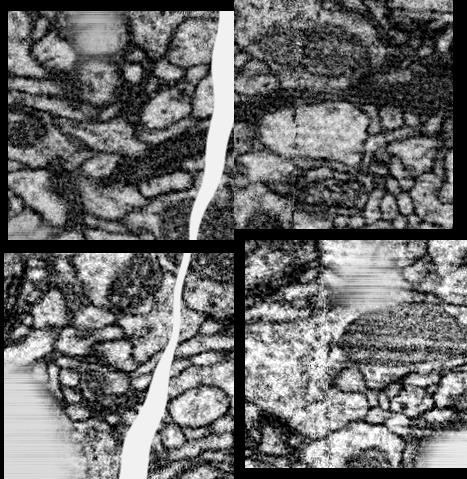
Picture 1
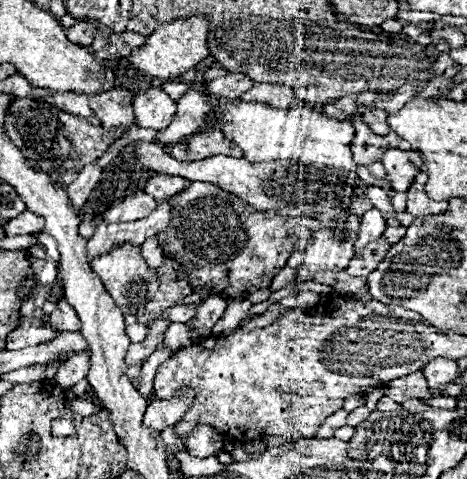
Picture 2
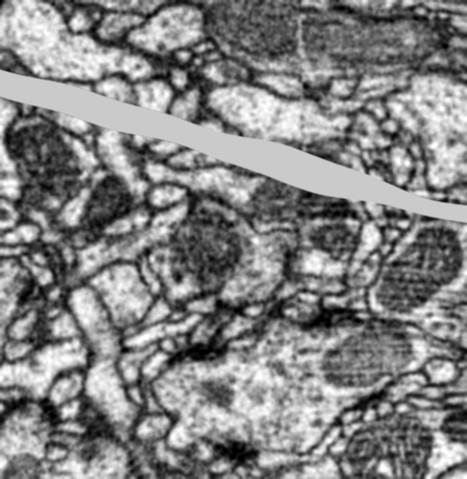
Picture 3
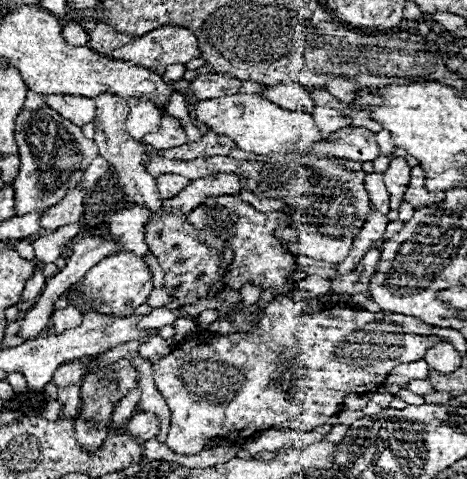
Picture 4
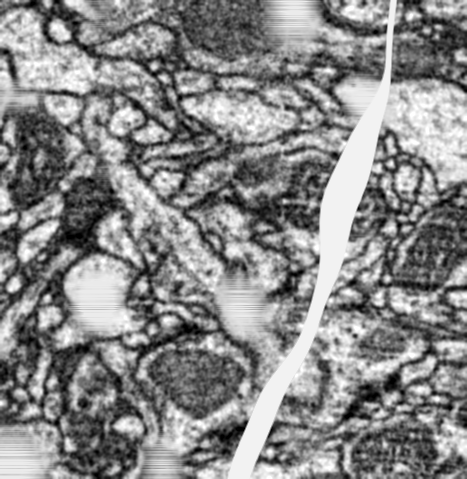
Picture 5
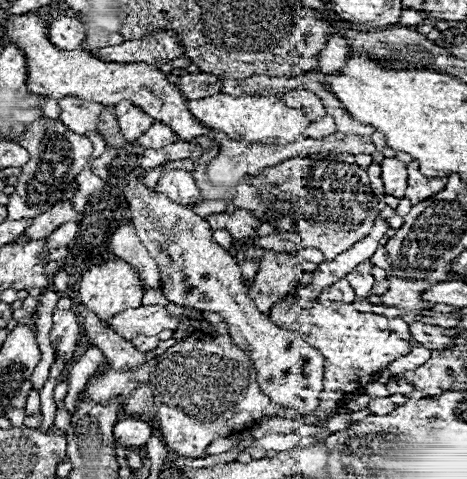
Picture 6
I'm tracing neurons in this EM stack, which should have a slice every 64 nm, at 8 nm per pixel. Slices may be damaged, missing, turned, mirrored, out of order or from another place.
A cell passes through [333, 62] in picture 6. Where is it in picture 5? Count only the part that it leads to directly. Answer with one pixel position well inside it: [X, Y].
[325, 73]

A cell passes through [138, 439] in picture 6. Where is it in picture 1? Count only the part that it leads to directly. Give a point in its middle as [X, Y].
[198, 409]

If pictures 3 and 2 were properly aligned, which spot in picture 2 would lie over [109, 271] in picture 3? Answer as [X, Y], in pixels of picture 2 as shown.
[111, 260]

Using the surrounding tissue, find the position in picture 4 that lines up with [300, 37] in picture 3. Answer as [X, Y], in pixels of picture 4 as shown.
[298, 45]

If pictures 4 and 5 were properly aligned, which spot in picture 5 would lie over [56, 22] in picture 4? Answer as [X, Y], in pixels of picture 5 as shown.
[46, 19]

